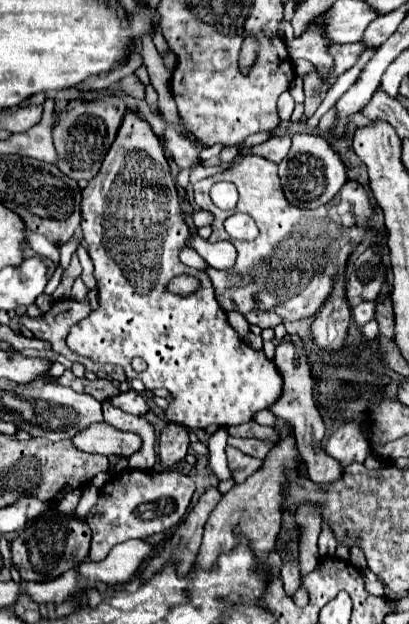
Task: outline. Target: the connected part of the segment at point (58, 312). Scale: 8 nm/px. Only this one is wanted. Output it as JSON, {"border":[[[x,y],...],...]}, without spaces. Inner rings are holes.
{"border":[[[63,299],[55,301],[53,307],[41,317],[41,319],[29,319],[21,317],[21,323],[33,331],[35,337],[45,339],[51,344],[51,348],[58,354],[74,362],[82,362],[87,371],[97,373],[99,370],[105,371],[107,377],[125,381],[125,371],[117,365],[101,365],[93,361],[79,357],[73,353],[66,344],[67,333],[73,323],[85,319],[91,313],[91,305],[87,301],[75,301],[75,299]],[[63,341],[63,343],[61,343]]]}

